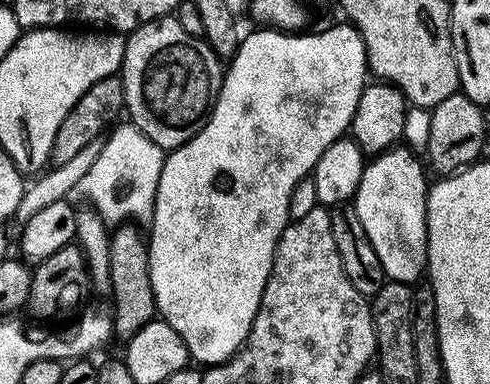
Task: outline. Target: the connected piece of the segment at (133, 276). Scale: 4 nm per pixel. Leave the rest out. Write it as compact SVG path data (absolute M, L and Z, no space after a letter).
M119 224L111 230L109 248L109 297L115 301L113 309L113 334L116 339L128 340L138 330L156 317L153 284L149 280L149 252L147 238L135 224Z

